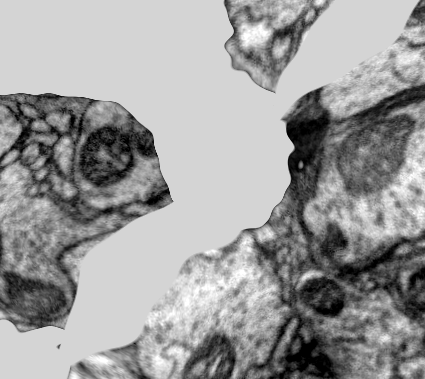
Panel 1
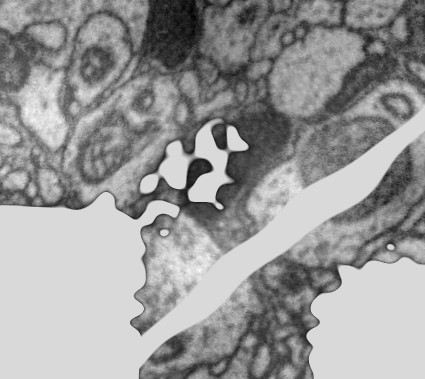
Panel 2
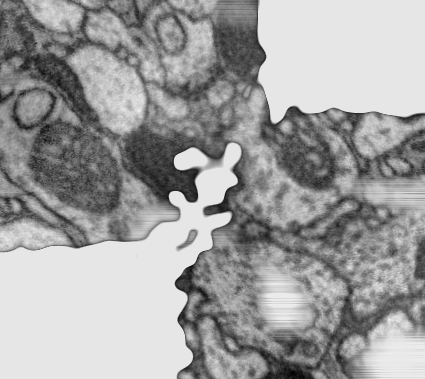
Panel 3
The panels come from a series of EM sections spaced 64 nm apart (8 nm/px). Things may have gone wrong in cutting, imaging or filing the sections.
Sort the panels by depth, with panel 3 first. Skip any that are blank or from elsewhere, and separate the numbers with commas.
3, 2, 1

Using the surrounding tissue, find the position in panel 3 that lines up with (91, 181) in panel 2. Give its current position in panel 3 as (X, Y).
(319, 193)

